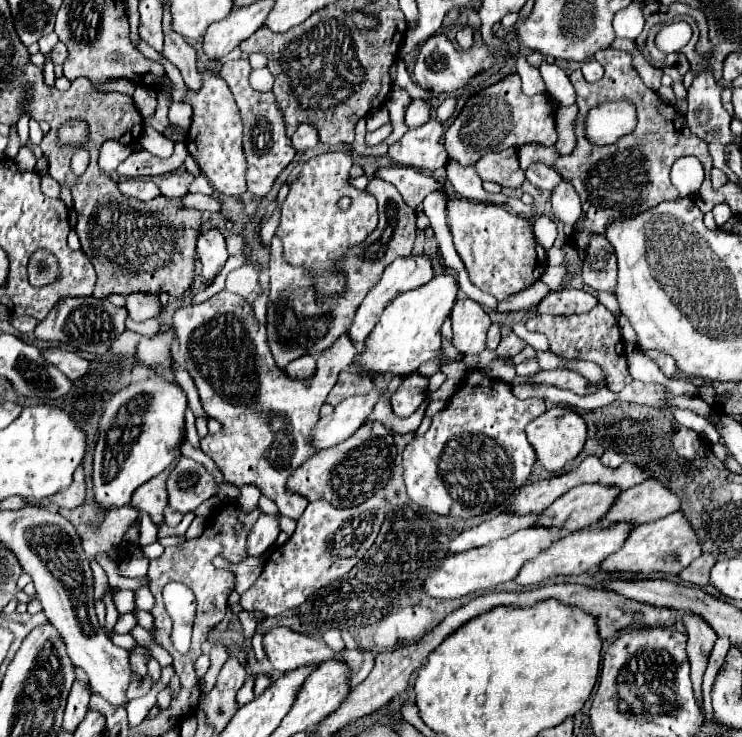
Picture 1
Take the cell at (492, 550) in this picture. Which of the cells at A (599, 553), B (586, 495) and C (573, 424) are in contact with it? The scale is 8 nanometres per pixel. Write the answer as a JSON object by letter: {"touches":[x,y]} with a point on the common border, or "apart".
{"A":{"touches":[538,555]},"B":{"touches":[551,526]},"C":"apart"}

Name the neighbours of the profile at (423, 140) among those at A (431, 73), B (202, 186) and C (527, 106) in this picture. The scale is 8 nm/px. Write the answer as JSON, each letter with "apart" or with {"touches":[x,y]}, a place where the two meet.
{"A":"apart","B":"apart","C":{"touches":[443,143]}}

